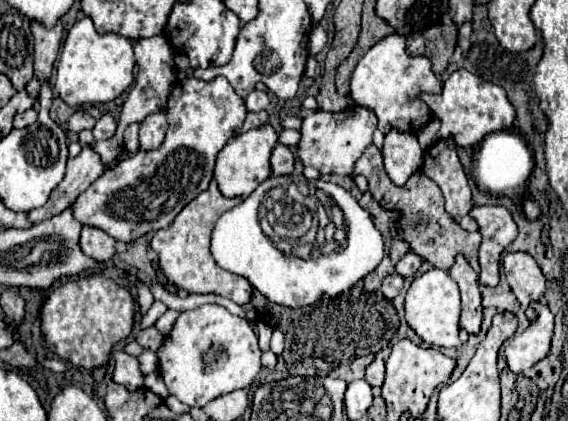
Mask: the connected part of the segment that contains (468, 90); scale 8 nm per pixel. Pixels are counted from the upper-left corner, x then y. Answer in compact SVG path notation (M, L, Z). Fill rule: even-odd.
M469 70L453 72L445 80L441 94L421 94L421 100L427 102L431 108L431 114L441 120L439 138L453 136L455 144L463 146L463 148L477 146L483 140L483 136L487 136L489 132L511 128L513 120L515 120L515 108L507 100L505 88L491 84L491 82L471 74Z

